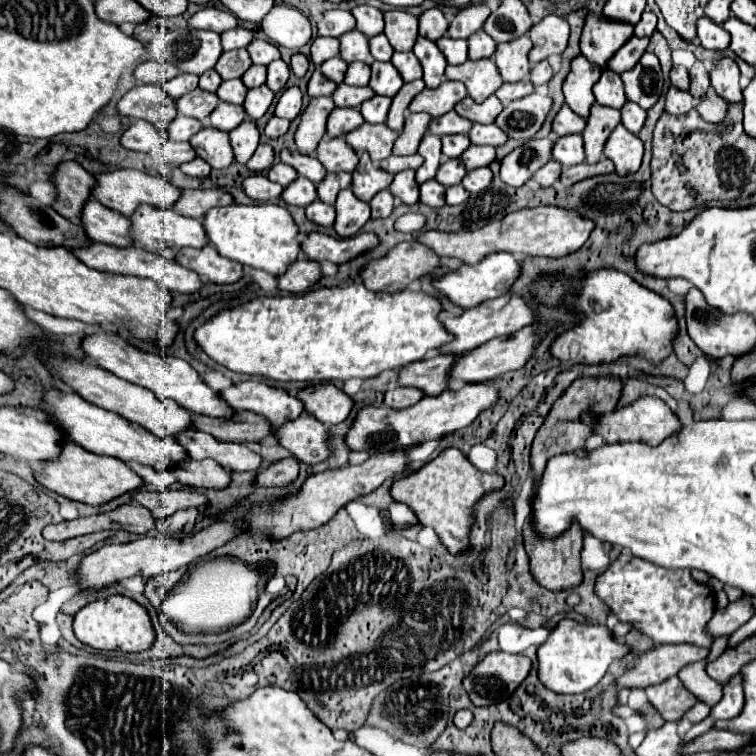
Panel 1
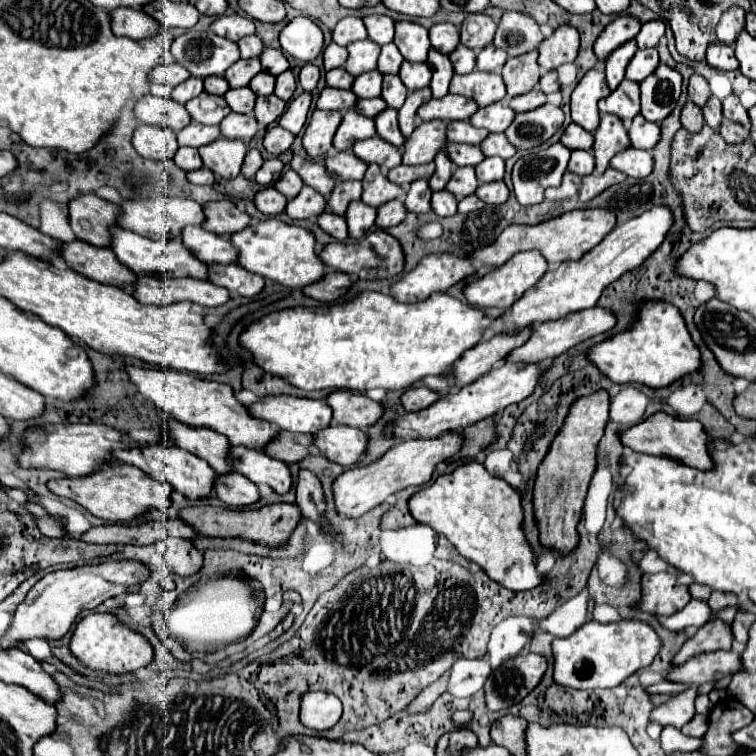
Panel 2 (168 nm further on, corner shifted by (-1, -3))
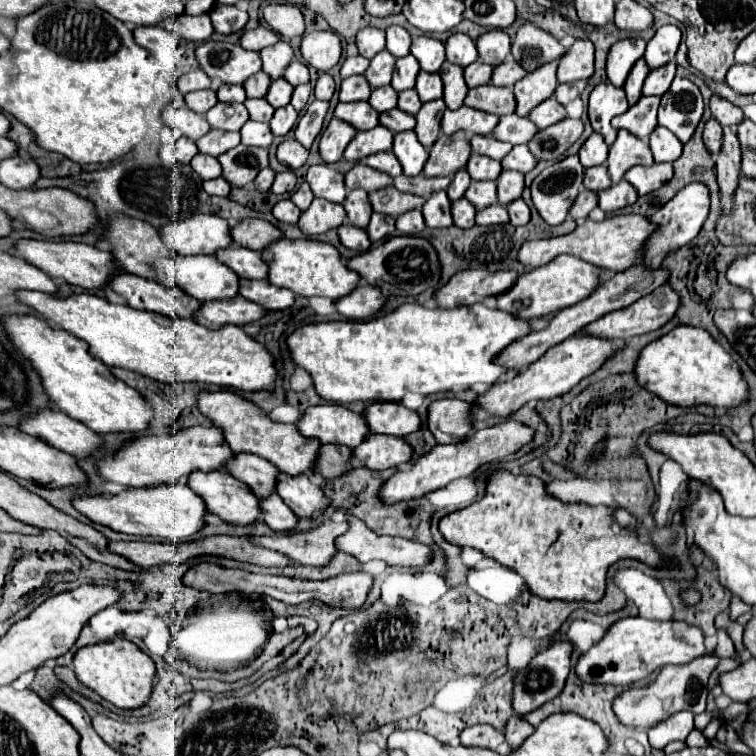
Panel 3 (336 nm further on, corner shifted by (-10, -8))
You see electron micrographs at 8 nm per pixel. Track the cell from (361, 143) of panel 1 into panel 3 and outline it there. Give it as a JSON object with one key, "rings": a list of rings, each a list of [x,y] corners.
{"rings":[[[392,150],[366,156],[366,158],[362,158],[360,162],[366,164],[366,166],[370,166],[370,168],[376,168],[376,170],[380,170],[380,172],[386,172],[386,174],[392,176],[392,178],[396,178],[396,176],[402,174],[402,166],[400,166],[400,162],[398,162],[398,158],[394,156]]]}

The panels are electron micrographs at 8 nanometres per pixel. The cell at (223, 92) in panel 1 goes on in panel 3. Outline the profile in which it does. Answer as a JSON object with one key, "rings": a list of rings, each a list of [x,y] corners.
{"rings":[[[248,98],[244,102],[248,114],[250,114],[250,120],[258,120],[258,122],[268,122],[270,116],[274,114],[274,108],[266,102],[266,98]]]}

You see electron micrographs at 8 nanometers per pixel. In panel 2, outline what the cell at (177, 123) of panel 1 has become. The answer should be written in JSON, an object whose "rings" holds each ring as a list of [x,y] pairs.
{"rings":[[[189,123],[185,129],[177,133],[179,145],[189,145],[189,147],[203,147],[207,143],[213,143],[221,135],[219,127],[207,127],[201,123]]]}

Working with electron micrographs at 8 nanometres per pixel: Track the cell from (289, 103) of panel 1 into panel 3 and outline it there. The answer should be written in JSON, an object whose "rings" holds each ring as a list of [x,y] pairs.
{"rings":[[[314,100],[312,104],[308,104],[306,112],[300,116],[298,120],[298,126],[294,128],[294,134],[296,134],[296,140],[300,144],[304,144],[306,148],[312,146],[314,138],[320,134],[322,130],[322,124],[324,124],[324,116],[328,112],[328,102],[324,100]]]}

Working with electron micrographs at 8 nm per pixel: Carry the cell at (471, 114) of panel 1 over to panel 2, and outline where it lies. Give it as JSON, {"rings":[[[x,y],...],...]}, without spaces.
{"rings":[[[499,101],[499,103],[493,103],[489,107],[481,107],[471,117],[471,125],[483,127],[489,133],[503,133],[509,127],[509,123],[513,123],[513,115],[515,115],[515,111]]]}

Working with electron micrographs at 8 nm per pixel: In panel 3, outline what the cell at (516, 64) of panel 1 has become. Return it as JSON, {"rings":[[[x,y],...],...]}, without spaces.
{"rings":[[[548,62],[534,72],[528,72],[522,80],[514,84],[514,96],[516,96],[516,114],[528,116],[530,108],[538,106],[542,100],[554,94],[558,82],[556,82],[556,66],[558,62]]]}

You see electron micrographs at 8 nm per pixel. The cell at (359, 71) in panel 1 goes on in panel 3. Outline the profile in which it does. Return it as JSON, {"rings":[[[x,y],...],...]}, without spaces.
{"rings":[[[382,86],[382,88],[374,88],[372,94],[370,94],[370,100],[374,110],[378,112],[386,112],[386,110],[392,110],[396,108],[396,102],[398,102],[398,94],[392,86]]]}

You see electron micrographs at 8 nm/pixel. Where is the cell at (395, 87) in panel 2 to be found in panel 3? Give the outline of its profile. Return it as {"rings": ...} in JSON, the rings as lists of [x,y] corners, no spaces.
{"rings":[[[414,88],[398,92],[398,108],[400,110],[404,110],[408,114],[416,114],[420,110],[420,106],[422,106],[422,102],[420,102],[420,98],[418,98]]]}

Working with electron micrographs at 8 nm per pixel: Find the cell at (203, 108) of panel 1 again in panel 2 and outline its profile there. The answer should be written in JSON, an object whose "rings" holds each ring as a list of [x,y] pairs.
{"rings":[[[201,93],[199,97],[191,99],[185,109],[189,111],[191,119],[203,125],[219,125],[221,119],[225,119],[225,115],[229,115],[229,105],[225,103],[223,97],[219,95],[209,95],[209,93]]]}

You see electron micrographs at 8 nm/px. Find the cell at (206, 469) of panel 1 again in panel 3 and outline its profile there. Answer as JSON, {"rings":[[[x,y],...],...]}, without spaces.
{"rings":[[[272,492],[268,498],[260,500],[260,516],[272,530],[292,530],[296,526],[294,512],[282,502],[282,498]]]}

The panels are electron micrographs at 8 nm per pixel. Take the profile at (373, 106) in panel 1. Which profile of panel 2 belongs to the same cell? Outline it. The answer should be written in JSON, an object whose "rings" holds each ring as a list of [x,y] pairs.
{"rings":[[[385,109],[383,113],[379,113],[379,115],[375,117],[375,125],[377,125],[377,133],[379,133],[381,139],[385,139],[387,143],[403,149],[405,137],[403,137],[401,131],[399,131],[397,111],[395,111],[395,109]]]}

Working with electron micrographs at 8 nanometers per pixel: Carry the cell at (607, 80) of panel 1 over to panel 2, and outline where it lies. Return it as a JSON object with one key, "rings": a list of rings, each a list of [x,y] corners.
{"rings":[[[625,79],[625,83],[621,83],[617,87],[617,91],[613,91],[609,97],[599,101],[599,111],[617,115],[625,125],[629,125],[633,121],[633,117],[639,115],[639,111],[641,111],[639,83]]]}

